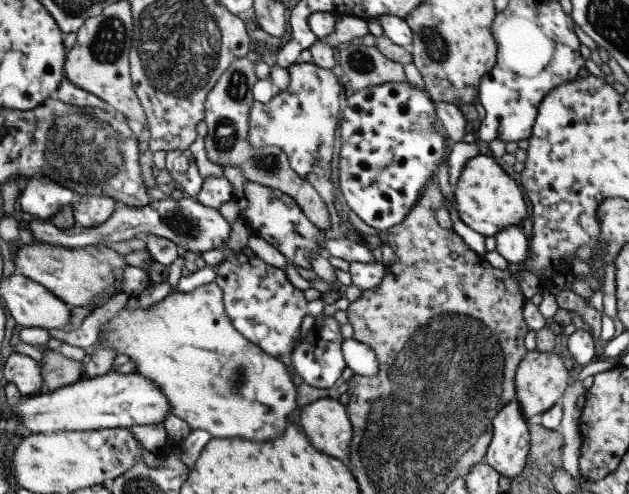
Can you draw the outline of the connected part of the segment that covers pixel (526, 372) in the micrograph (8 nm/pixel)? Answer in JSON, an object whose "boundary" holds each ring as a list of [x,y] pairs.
{"boundary":[[[536,348],[526,351],[518,362],[514,374],[514,399],[519,403],[525,420],[529,417],[537,417],[544,410],[560,402],[567,386],[567,372],[568,369],[564,366],[559,354],[538,351]]]}

